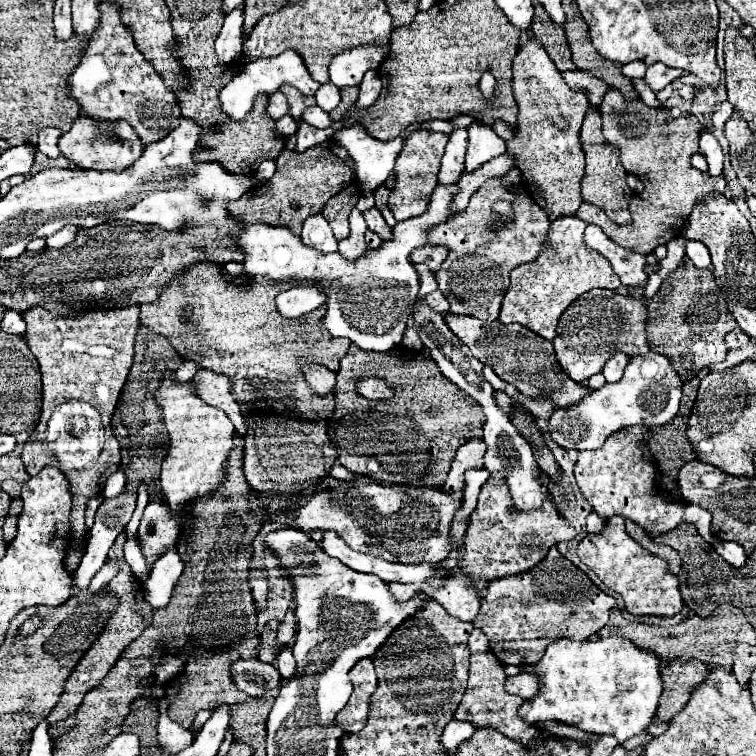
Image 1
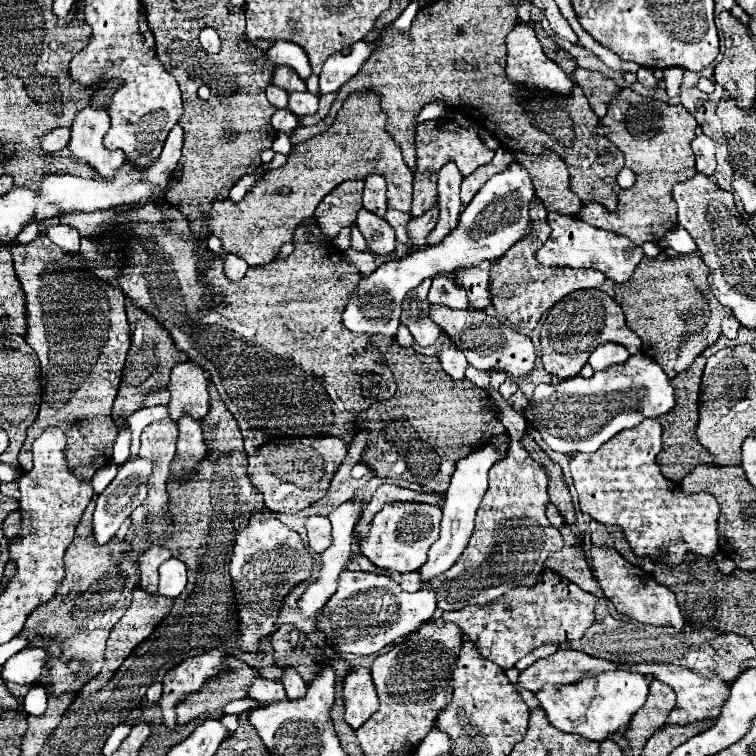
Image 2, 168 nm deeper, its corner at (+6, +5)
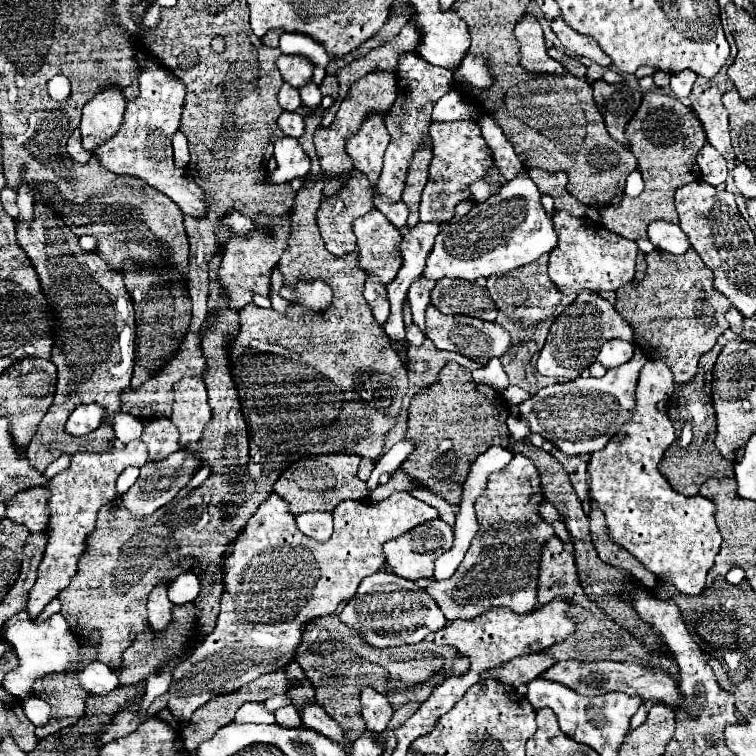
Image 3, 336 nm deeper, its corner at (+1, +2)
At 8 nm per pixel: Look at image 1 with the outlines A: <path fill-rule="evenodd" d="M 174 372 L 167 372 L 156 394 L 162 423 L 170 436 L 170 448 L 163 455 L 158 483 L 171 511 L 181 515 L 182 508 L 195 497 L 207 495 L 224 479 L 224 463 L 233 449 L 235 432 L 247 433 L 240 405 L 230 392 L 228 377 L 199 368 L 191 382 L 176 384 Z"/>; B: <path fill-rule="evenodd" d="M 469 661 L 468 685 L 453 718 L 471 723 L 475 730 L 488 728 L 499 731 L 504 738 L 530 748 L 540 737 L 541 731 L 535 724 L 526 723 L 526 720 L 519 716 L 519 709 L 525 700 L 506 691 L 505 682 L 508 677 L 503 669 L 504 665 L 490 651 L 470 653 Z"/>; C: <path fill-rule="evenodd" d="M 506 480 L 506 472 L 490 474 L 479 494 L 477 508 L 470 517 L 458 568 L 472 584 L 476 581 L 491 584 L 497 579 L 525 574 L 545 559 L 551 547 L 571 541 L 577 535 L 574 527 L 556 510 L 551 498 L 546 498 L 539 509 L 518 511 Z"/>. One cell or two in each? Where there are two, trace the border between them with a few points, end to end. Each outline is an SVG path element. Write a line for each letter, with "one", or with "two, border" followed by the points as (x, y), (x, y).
A: two, border (191, 381), (194, 387), (194, 394), (208, 405), (219, 408), (232, 423), (236, 431)
B: one
C: one

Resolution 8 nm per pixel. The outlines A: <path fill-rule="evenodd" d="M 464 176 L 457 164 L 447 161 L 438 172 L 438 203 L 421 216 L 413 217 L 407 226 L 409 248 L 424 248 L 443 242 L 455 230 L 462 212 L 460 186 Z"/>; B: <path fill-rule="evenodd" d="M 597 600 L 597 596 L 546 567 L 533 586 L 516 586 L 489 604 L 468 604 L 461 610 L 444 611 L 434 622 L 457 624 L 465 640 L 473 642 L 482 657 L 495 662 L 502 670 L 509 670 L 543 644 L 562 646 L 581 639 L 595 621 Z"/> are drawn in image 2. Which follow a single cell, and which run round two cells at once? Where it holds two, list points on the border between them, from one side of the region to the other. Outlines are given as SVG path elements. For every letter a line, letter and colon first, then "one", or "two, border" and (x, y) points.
A: two, border (438, 203), (439, 213), (437, 221), (425, 237), (426, 246)
B: one

